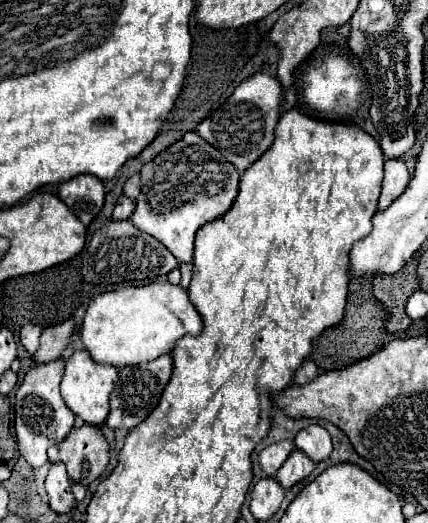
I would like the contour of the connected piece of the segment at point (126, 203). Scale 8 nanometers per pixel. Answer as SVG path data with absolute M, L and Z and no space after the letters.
M119 196L117 206L113 210L113 220L129 220L131 214L133 214L133 208L135 208L135 202L131 198Z

